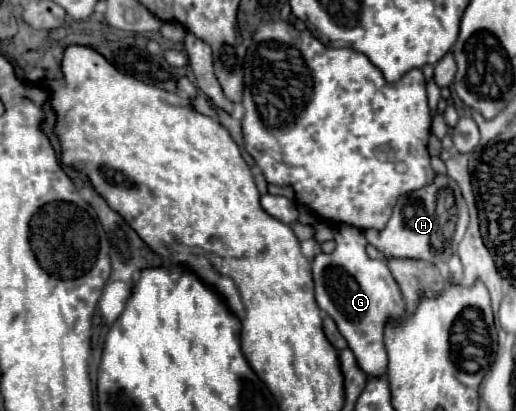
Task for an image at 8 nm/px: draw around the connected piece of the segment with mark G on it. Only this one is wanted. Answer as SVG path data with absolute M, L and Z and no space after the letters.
M351 225L337 227L335 253L321 253L313 259L313 279L319 309L335 321L337 329L351 347L359 369L371 377L387 373L383 323L387 323L387 319L399 319L399 315L405 315L405 303L387 263L381 259L369 259L365 245L367 241L361 229Z

